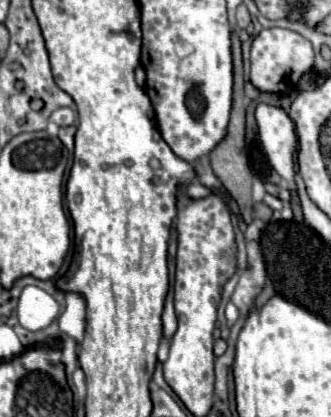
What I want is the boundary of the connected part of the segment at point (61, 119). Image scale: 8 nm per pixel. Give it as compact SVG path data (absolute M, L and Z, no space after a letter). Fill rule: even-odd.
M61 107L61 109L57 109L57 111L51 115L51 121L57 123L59 127L73 125L73 123L75 123L75 113L73 113L71 107Z

